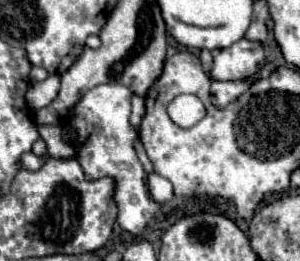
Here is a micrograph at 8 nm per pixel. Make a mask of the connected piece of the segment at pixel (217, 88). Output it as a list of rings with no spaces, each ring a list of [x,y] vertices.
[[[258,73],[256,75],[250,75],[246,79],[236,79],[236,81],[216,81],[212,79],[212,103],[216,107],[224,107],[228,103],[232,103],[236,97],[240,97],[254,81],[256,81]]]

